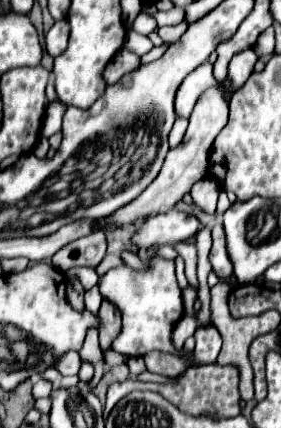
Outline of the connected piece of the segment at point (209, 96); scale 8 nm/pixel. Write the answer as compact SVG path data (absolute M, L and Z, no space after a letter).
M220 89L204 91L198 103L194 105L194 111L190 115L190 125L182 143L176 149L170 149L166 153L166 159L158 177L146 187L146 191L142 191L142 195L138 195L138 199L134 199L134 203L128 203L124 209L116 211L110 221L118 225L128 225L128 223L136 223L138 219L170 211L174 203L180 201L184 193L190 193L190 187L208 173L210 147L214 139L218 137L218 133L222 131L222 127L226 125L226 119L228 119L228 101L222 97L222 91Z

